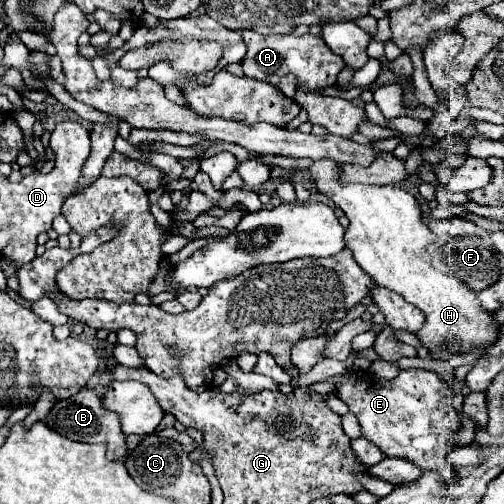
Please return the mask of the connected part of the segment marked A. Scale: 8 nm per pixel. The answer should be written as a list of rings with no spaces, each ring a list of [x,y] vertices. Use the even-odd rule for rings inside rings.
[[[243,31],[243,41],[247,45],[247,53],[241,61],[245,77],[265,81],[271,85],[279,85],[283,75],[295,73],[303,89],[317,91],[317,89],[333,87],[337,83],[337,75],[345,67],[345,61],[337,53],[331,53],[331,49],[325,45],[321,37],[315,37],[309,33],[303,37],[293,37],[293,35],[267,35],[265,37],[255,31]]]

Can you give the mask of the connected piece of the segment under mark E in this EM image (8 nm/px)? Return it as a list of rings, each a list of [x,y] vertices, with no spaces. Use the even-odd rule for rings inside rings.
[[[405,369],[393,381],[381,381],[369,373],[355,383],[347,379],[335,387],[335,395],[357,415],[363,437],[375,443],[385,457],[403,457],[421,471],[439,471],[441,481],[451,485],[457,481],[455,471],[447,463],[449,437],[459,429],[459,415],[451,415],[453,387],[441,375],[425,369]]]

